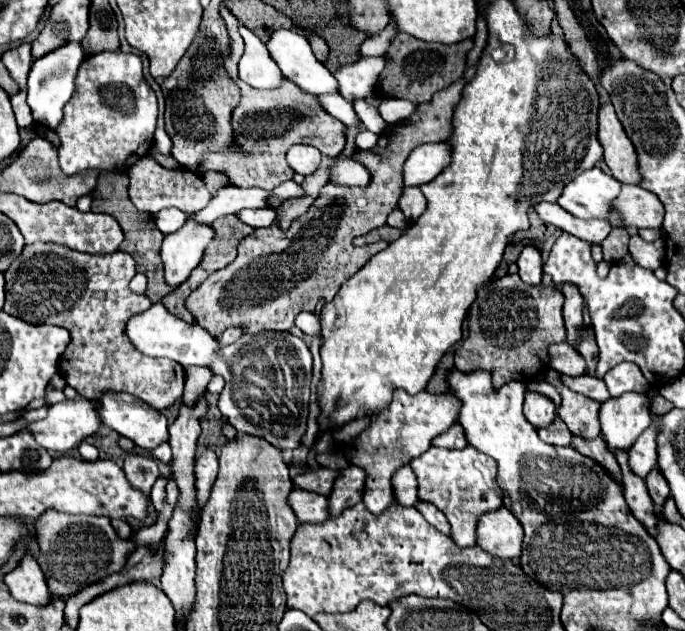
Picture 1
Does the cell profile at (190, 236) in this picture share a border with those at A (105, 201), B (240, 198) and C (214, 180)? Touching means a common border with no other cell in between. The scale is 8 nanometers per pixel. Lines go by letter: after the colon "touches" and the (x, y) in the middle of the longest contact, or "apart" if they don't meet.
A: touches (163, 265)
B: touches (199, 223)
C: apart

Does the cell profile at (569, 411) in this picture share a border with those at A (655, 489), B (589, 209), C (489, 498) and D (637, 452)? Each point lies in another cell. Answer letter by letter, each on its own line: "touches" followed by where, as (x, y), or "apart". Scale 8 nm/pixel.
A: apart
B: apart
C: apart
D: apart

